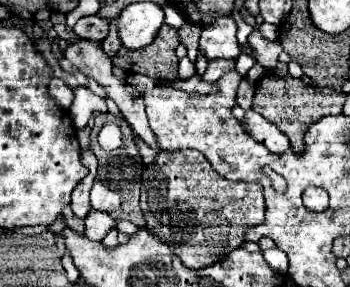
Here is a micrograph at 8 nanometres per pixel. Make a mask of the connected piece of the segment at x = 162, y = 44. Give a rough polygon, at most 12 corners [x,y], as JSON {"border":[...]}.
{"border":[[164,24],[156,42],[122,46],[114,66],[156,80],[178,78],[178,28]]}

